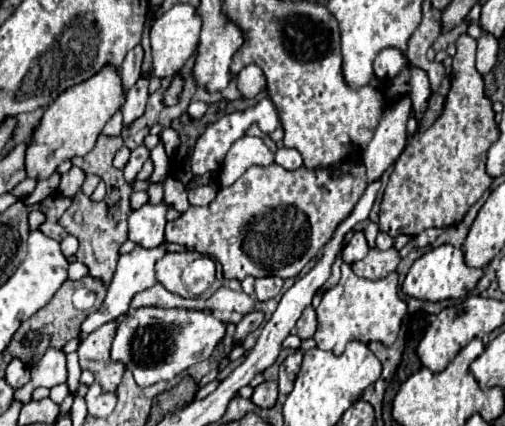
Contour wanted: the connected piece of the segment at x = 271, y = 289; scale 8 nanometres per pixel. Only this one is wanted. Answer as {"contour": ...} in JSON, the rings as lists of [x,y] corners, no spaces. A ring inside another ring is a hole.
{"contour":[[[260,277],[256,279],[256,299],[258,301],[268,301],[276,297],[282,289],[282,279],[280,277]]]}

